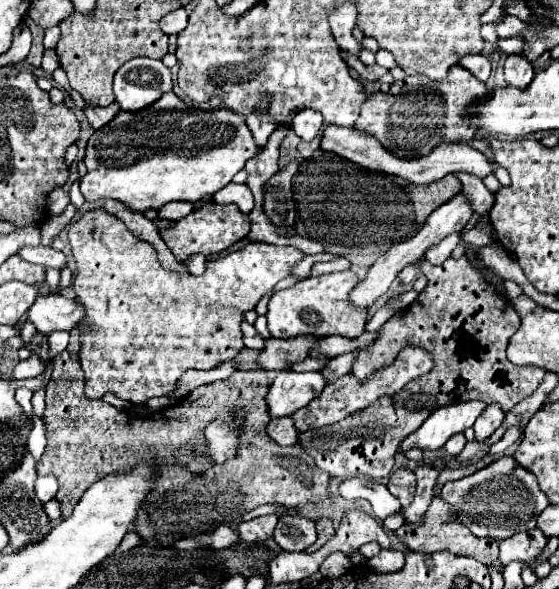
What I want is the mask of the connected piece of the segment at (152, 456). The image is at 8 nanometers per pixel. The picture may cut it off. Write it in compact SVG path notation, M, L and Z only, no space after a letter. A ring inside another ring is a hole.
M65 350L53 356L53 374L51 374L51 382L47 384L47 398L45 398L45 412L43 412L43 422L47 426L47 446L45 446L41 464L37 464L37 472L39 476L53 474L59 480L57 500L61 502L61 516L67 518L71 516L77 500L95 480L101 480L103 476L111 472L121 472L123 468L129 468L131 464L137 464L139 460L155 460L163 464L163 470L165 470L163 480L159 480L157 492L153 492L153 498L149 500L149 504L139 512L139 520L133 528L145 540L157 540L163 546L175 542L177 538L211 532L211 528L239 520L245 512L253 510L259 504L275 502L275 504L287 504L287 506L303 506L307 500L321 502L327 498L329 474L319 472L311 456L301 446L279 446L279 444L273 444L273 440L267 436L265 426L272 420L267 412L267 402L265 402L267 388L269 388L269 374L265 370L247 370L247 372L237 370L227 380L217 380L213 384L199 386L179 404L159 410L151 414L151 418L143 418L143 416L129 414L125 410L117 410L111 404L101 402L101 400L97 402L87 400L83 394L83 370L79 364L79 356ZM241 408L247 412L247 424L241 434L243 438L241 438L239 456L221 466L209 464L209 458L205 454L207 448L203 448L205 426L217 416L223 416L223 414L229 414L231 410L241 410Z

